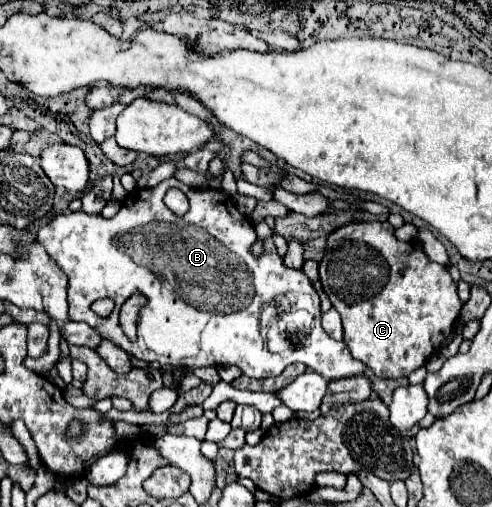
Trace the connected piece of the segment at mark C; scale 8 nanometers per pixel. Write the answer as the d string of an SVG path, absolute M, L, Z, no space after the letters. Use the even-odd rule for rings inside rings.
M388 221L348 223L332 231L324 259L320 261L320 283L330 297L332 307L342 315L344 343L350 353L382 379L408 377L414 369L422 367L434 353L438 353L462 309L448 267L430 261L418 241L398 241L394 237L394 227Z

